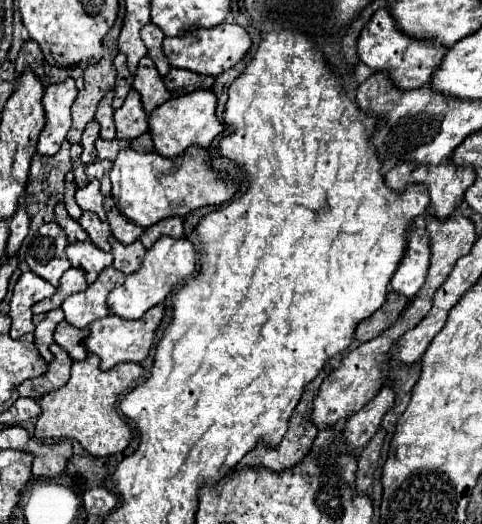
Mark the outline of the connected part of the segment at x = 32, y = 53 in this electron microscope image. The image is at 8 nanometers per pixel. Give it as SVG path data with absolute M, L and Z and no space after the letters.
M26 40L20 48L20 52L18 52L18 58L16 58L16 74L20 76L26 66L32 66L34 70L40 70L42 60L44 60L44 56L42 56L40 46L34 40Z

